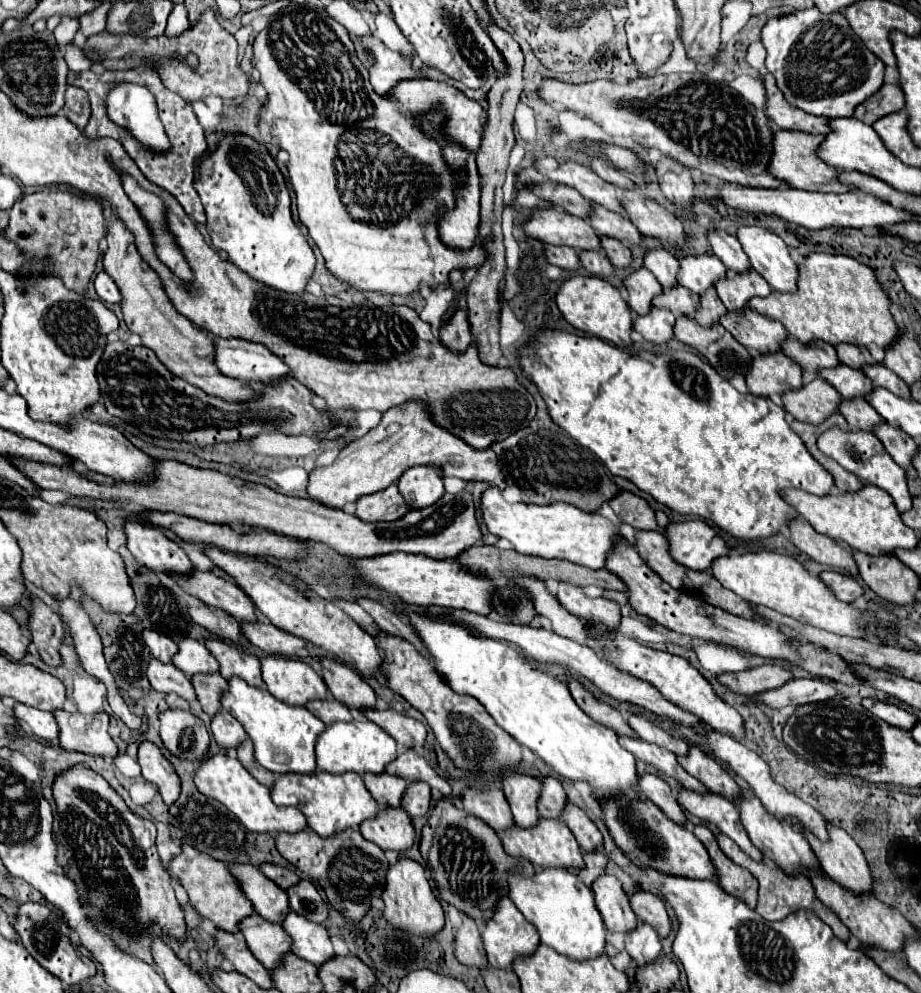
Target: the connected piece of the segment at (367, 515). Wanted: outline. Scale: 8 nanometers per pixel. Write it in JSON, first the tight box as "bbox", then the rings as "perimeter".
{"bbox":[357,485,411,521],"perimeter":[[[389,485],[383,491],[371,493],[357,501],[357,517],[361,521],[395,521],[411,511],[397,485]]]}

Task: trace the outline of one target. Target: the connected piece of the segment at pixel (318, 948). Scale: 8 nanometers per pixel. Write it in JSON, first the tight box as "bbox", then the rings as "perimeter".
{"bbox":[283,911,335,967],"perimeter":[[[291,911],[287,915],[287,919],[283,921],[283,929],[293,939],[291,953],[299,955],[301,959],[321,967],[323,963],[327,963],[335,957],[335,949],[331,945],[329,933],[323,925],[309,923],[307,919],[303,919],[295,911]]]}

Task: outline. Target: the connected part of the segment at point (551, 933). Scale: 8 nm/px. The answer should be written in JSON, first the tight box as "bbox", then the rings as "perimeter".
{"bbox":[511,869,605,959],"perimeter":[[[539,869],[535,877],[511,875],[511,901],[539,931],[541,943],[571,959],[593,959],[605,951],[605,923],[595,907],[593,891],[571,871]]]}

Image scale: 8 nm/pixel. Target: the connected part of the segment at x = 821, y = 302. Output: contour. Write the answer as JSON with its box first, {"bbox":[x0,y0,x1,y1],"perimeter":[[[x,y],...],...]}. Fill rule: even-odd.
{"bbox":[747,253,899,347],"perimeter":[[[809,253],[797,267],[799,279],[793,293],[771,291],[767,297],[751,297],[747,305],[781,321],[787,333],[801,343],[823,339],[831,345],[877,343],[879,347],[887,347],[897,339],[899,325],[889,311],[889,297],[869,267],[851,257],[829,253]]]}

